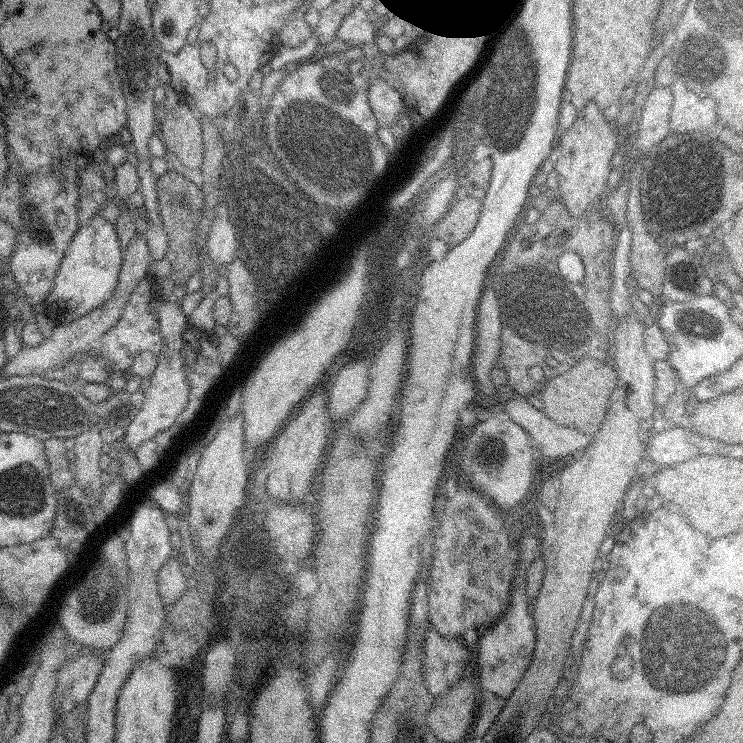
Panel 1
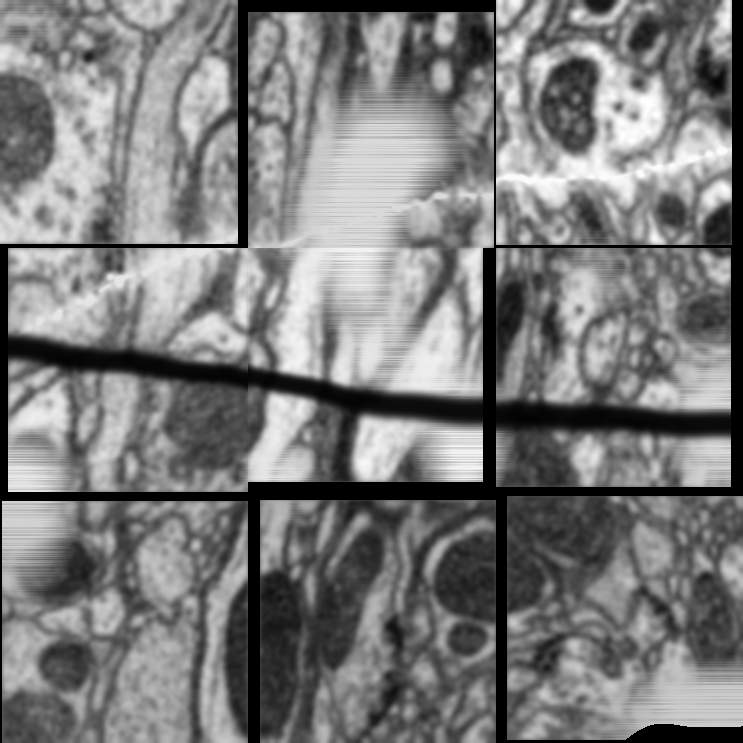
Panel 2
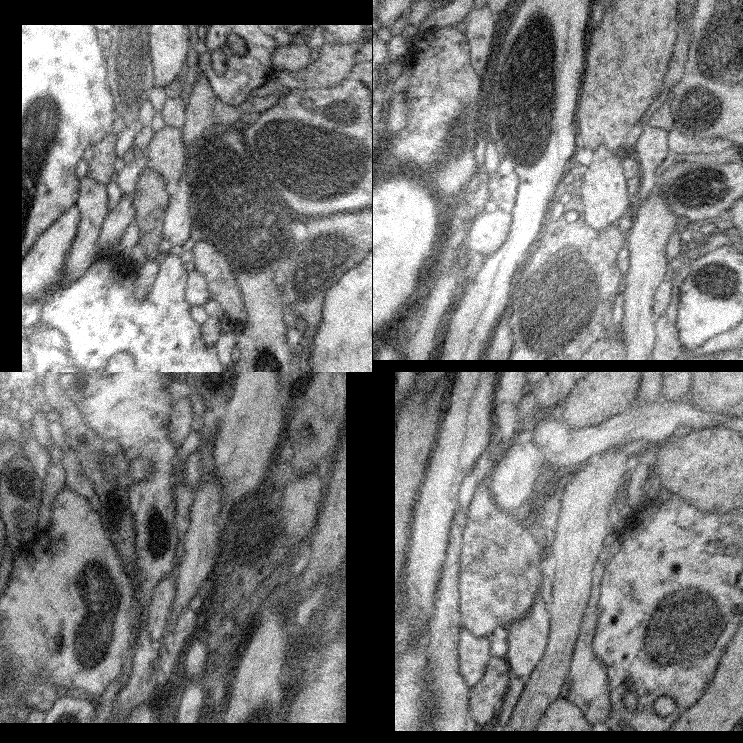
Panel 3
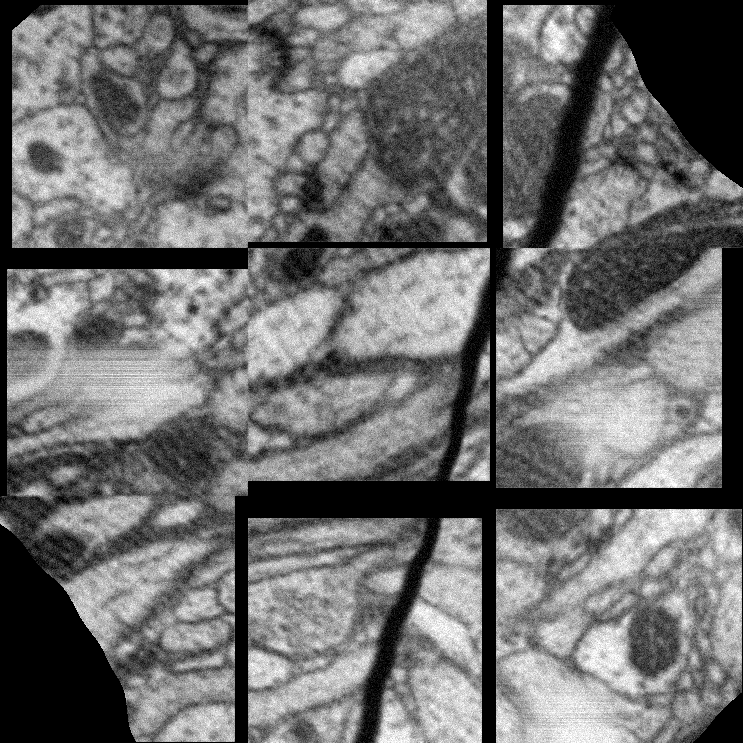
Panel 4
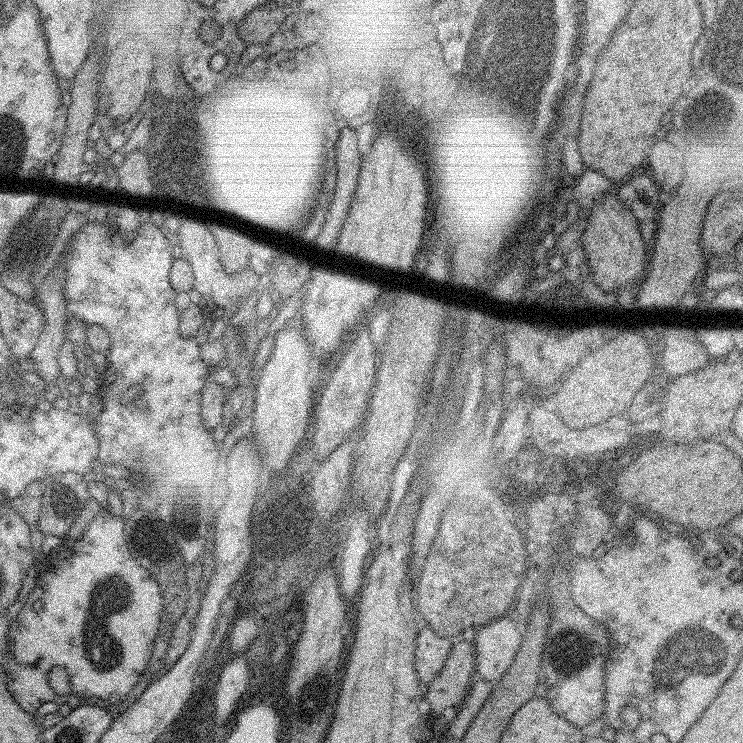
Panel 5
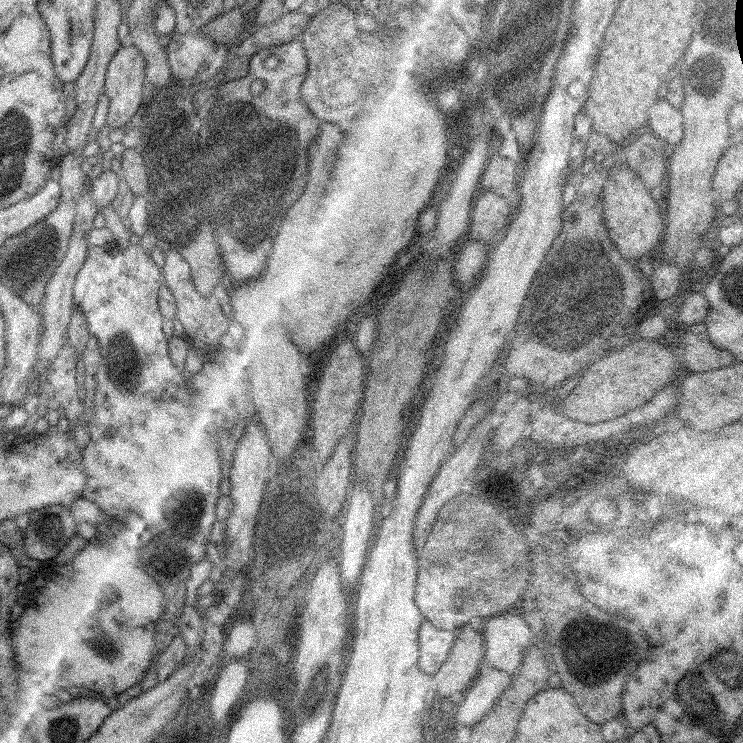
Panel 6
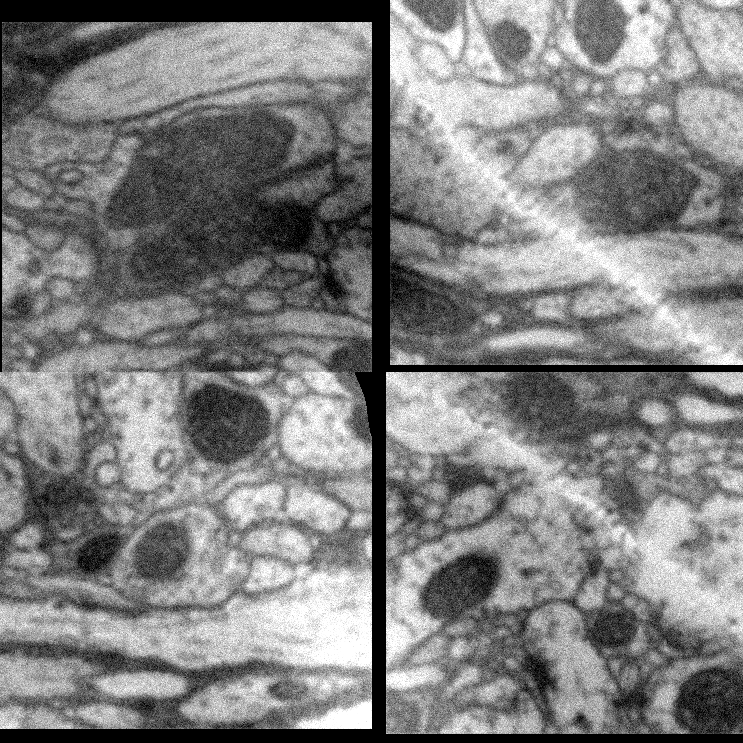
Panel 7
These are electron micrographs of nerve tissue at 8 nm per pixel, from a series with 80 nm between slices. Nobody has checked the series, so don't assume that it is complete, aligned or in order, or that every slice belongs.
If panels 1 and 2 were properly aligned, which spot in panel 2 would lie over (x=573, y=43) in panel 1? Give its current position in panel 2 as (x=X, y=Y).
(x=194, y=688)

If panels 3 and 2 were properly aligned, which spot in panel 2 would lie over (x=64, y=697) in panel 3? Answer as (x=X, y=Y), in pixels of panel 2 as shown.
(x=610, y=22)

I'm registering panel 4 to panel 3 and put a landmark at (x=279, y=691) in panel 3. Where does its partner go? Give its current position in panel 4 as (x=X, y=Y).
(x=90, y=555)

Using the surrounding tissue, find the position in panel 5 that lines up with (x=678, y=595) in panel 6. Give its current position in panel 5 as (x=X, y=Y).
(x=651, y=596)

